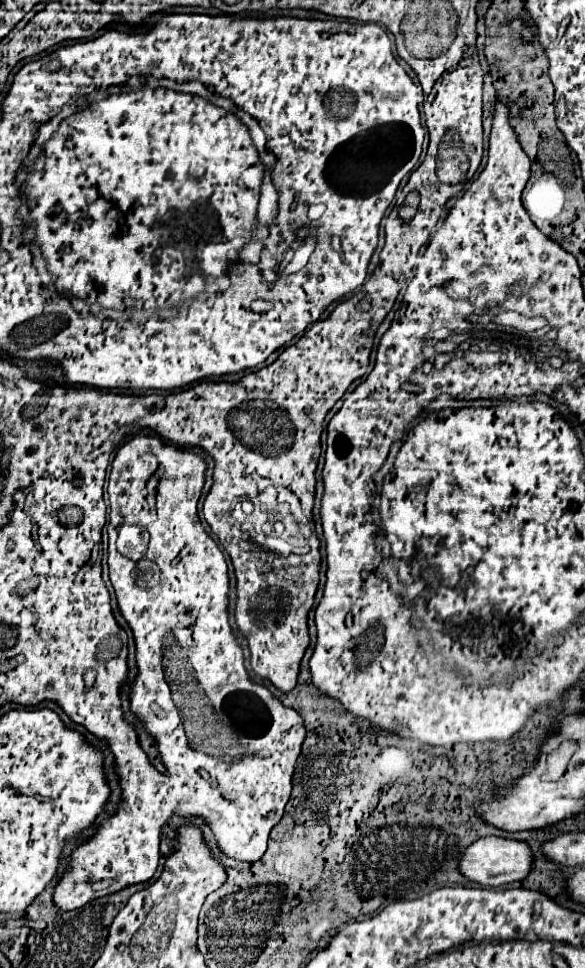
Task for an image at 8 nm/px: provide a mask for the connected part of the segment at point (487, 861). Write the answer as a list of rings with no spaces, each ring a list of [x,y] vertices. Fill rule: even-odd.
[[[485,836],[479,838],[465,850],[459,870],[473,882],[479,882],[483,886],[503,886],[511,884],[515,880],[525,880],[533,866],[533,850],[523,840],[503,838],[503,836]]]

